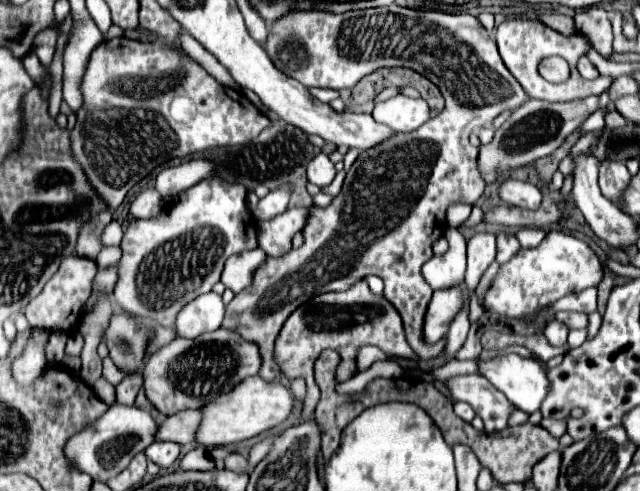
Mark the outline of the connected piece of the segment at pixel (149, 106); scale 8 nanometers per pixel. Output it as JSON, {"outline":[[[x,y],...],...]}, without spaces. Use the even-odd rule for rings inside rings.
{"outline":[[[110,38],[100,42],[92,50],[86,74],[82,76],[82,98],[82,108],[76,112],[76,126],[70,130],[70,148],[96,194],[108,204],[108,210],[116,210],[136,182],[170,158],[188,156],[206,148],[248,144],[271,124],[246,96],[218,84],[194,58],[186,60],[180,52],[162,48],[160,40],[136,42]],[[168,128],[172,130],[172,144],[168,144]]]}

